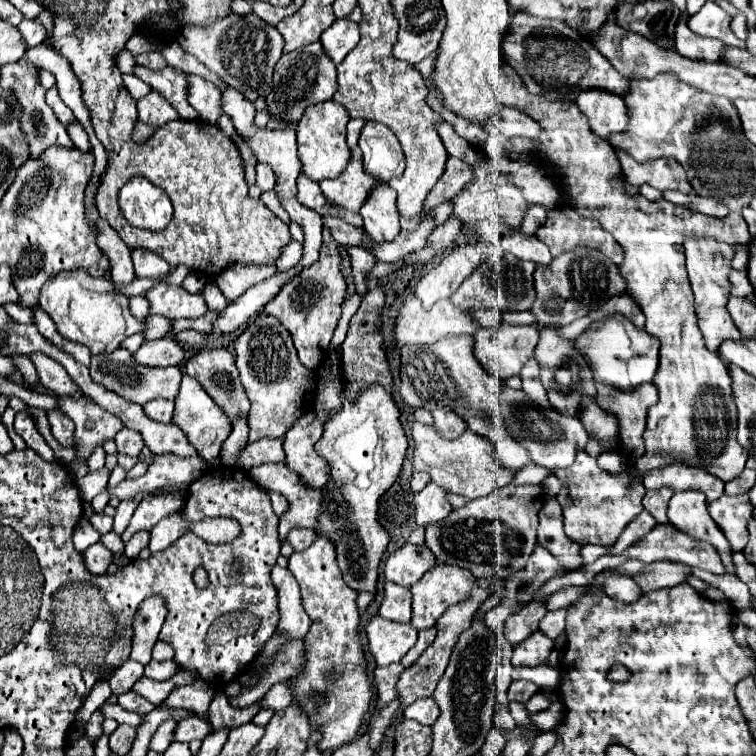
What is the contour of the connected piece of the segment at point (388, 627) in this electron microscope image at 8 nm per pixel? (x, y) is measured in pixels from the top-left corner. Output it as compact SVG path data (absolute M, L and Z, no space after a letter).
M374 616L366 626L366 634L376 664L388 666L400 662L402 656L414 646L418 630L414 630L412 624L398 624Z

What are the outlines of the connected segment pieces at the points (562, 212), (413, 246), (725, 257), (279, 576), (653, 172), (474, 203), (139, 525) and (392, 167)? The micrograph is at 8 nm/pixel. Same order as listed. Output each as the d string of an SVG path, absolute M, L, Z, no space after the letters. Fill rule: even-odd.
M554 208L548 212L546 224L538 230L538 240L542 240L552 256L558 256L566 250L574 250L576 246L588 246L602 250L610 260L622 262L620 244L602 230L598 220L582 218L572 208Z
M428 210L428 214L424 216L424 220L420 222L420 226L414 232L402 230L398 234L398 238L394 238L392 242L372 244L372 252L382 262L398 262L404 256L408 256L410 252L422 250L426 246L426 240L430 236L430 232L434 232L434 228L436 228L434 216L432 216L432 210Z
M690 240L684 244L686 248L686 264L688 264L688 278L692 284L692 292L694 292L694 308L696 308L696 318L698 318L698 328L704 336L706 348L710 352L718 354L718 348L722 342L726 340L740 340L740 332L734 326L730 312L726 308L728 304L728 290L730 290L730 282L728 282L728 272L732 270L730 262L732 262L732 248L726 244L710 244L704 240Z
M274 564L270 572L272 584L278 590L280 598L280 624L278 628L288 636L288 642L296 638L304 638L306 632L310 630L310 618L302 608L300 602L300 588L296 578L288 568L282 568Z
M618 152L622 174L628 184L642 186L650 184L658 190L678 190L682 194L696 194L690 182L686 180L684 168L672 158L658 158L646 164L638 164L626 152Z
M486 162L474 166L472 170L474 170L474 182L452 200L452 204L454 204L454 216L458 216L464 224L466 222L488 220L488 218L502 218L512 228L520 228L520 222L522 222L524 212L528 208L522 192L518 188L514 188L508 182L506 176L502 176L500 172L492 172Z
M174 492L174 494L168 494L168 496L150 496L146 500L142 500L140 506L136 508L128 528L124 530L121 536L123 542L126 542L132 534L136 534L140 530L154 528L162 518L180 510L182 504L184 504L184 498L182 498L180 492Z
M366 122L358 146L364 156L364 168L380 182L398 178L404 172L404 156L396 136L380 122Z

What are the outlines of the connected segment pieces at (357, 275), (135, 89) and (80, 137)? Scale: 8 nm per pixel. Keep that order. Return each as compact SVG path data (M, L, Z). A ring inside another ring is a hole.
M348 246L348 254L350 254L350 264L352 264L352 278L354 278L354 284L356 284L356 290L360 294L364 294L368 288L366 288L366 282L364 282L364 276L372 270L376 258L362 246Z
M124 74L122 76L124 78L124 86L128 88L128 92L132 94L132 98L142 98L142 96L146 96L148 92L150 92L150 86L146 84L146 82L142 82L142 80L138 80L134 74Z
M78 122L68 124L68 126L66 126L66 130L68 130L68 136L70 136L70 140L74 142L74 146L78 146L82 152L88 152L88 150L90 150L88 134L86 134L86 130L84 130Z

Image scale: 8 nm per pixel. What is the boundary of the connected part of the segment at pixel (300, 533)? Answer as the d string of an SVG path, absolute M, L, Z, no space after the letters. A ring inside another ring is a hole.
M292 528L288 532L288 542L294 546L294 550L304 550L316 540L316 532L312 528Z

